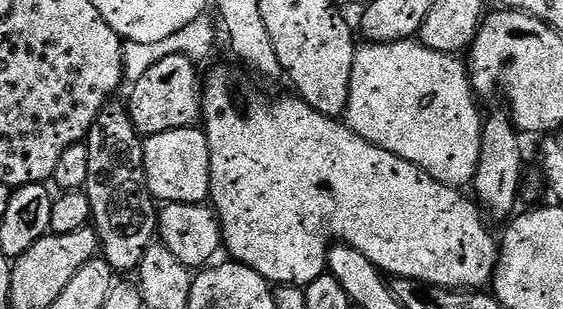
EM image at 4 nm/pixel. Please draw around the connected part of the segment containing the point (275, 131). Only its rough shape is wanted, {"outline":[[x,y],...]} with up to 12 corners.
{"outline":[[204,80],[230,260],[304,289],[331,241],[485,289],[468,194],[301,98]]}

